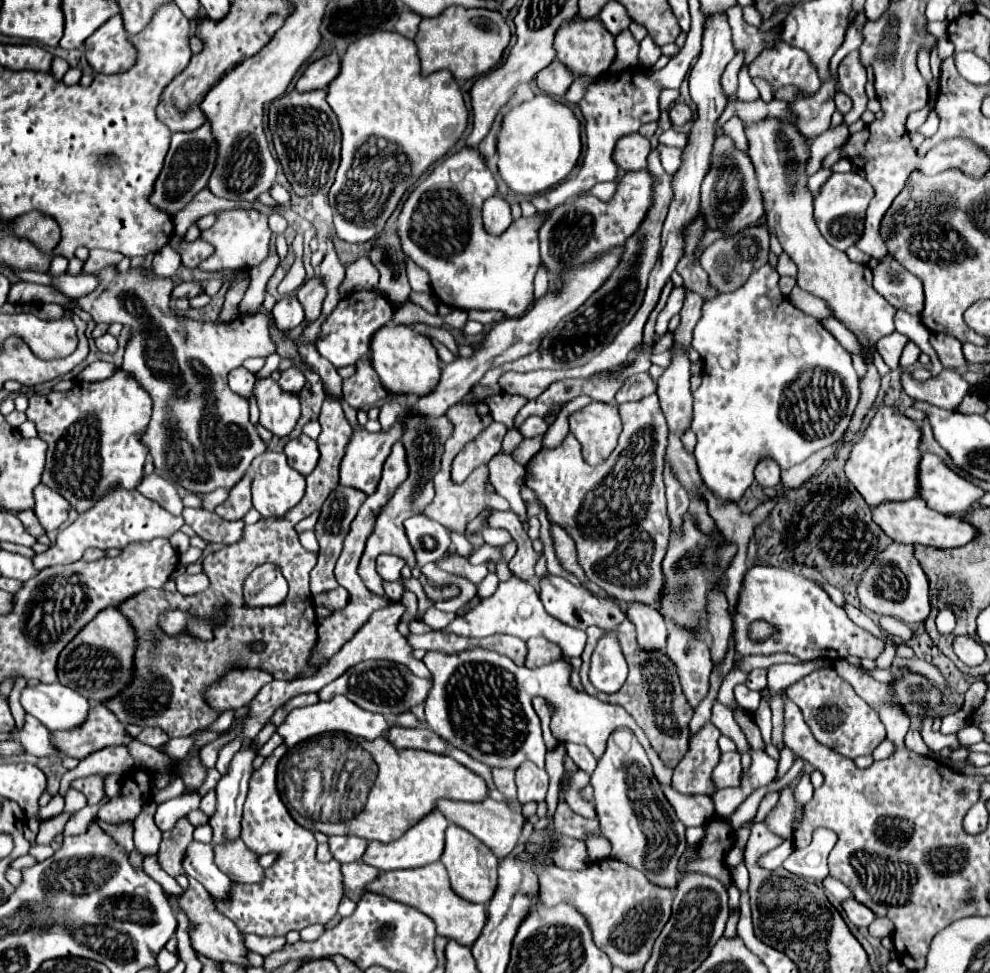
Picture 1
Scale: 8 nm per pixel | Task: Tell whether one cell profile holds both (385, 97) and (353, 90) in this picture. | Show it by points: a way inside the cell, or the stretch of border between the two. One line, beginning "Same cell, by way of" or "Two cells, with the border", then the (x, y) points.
Same cell, by way of (353, 93)

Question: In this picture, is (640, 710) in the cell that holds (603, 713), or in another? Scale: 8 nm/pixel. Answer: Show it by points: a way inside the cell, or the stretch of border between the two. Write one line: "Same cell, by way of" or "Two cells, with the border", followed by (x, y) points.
Two cells, with the border (584, 691), (603, 702), (623, 706), (643, 729), (651, 746), (657, 751), (661, 760), (664, 760), (664, 763), (669, 768), (674, 769)

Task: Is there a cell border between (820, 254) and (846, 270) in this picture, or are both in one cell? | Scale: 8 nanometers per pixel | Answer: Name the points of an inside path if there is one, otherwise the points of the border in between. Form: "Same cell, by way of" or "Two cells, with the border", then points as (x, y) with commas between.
Same cell, by way of (831, 267)

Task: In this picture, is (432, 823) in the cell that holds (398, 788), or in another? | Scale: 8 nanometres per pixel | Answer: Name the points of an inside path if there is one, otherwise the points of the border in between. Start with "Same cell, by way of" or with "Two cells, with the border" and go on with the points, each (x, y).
Two cells, with the border (369, 842), (377, 841), (383, 844), (394, 842), (401, 838), (409, 828), (412, 828), (417, 822), (425, 818), (427, 814), (434, 812), (436, 809)

